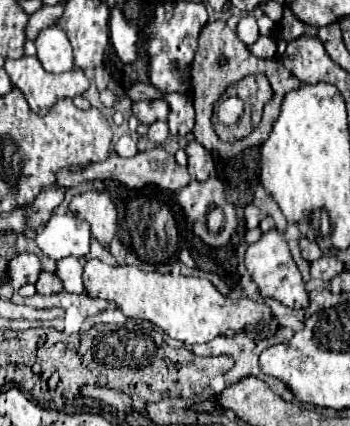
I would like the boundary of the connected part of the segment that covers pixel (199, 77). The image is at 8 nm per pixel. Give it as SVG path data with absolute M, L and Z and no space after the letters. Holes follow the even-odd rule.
M216 20L216 22L212 22L212 24L206 24L204 30L200 32L198 50L196 50L196 56L194 56L194 62L192 62L192 76L190 76L190 78L192 78L193 88L192 100L194 100L194 110L196 110L196 126L194 126L192 132L194 132L196 140L202 142L202 146L206 146L206 150L210 150L212 154L216 154L216 156L220 156L220 158L232 158L232 156L238 156L242 150L246 150L246 148L250 148L250 146L262 144L262 142L268 138L274 120L278 118L280 102L282 102L284 94L286 94L288 90L294 90L294 88L300 86L300 80L298 80L296 76L292 76L292 74L282 66L282 62L280 62L278 58L272 58L272 60L260 60L260 58L256 58L256 56L248 50L248 46L238 40L236 32L234 32L232 28L228 28L228 24L226 24L224 20ZM220 56L226 56L226 58L228 58L228 62L226 62L224 66L218 64L218 58L220 58ZM254 72L264 72L264 74L268 76L274 94L272 94L270 102L266 102L264 112L262 112L262 120L260 120L260 124L254 128L254 132L252 132L250 136L246 136L246 138L242 138L242 140L238 140L238 142L232 142L232 144L222 142L222 140L218 138L218 134L214 132L214 128L212 128L214 104L218 102L218 98L224 94L224 90L226 90L230 84L238 82L238 78L250 76L250 74L254 74Z

